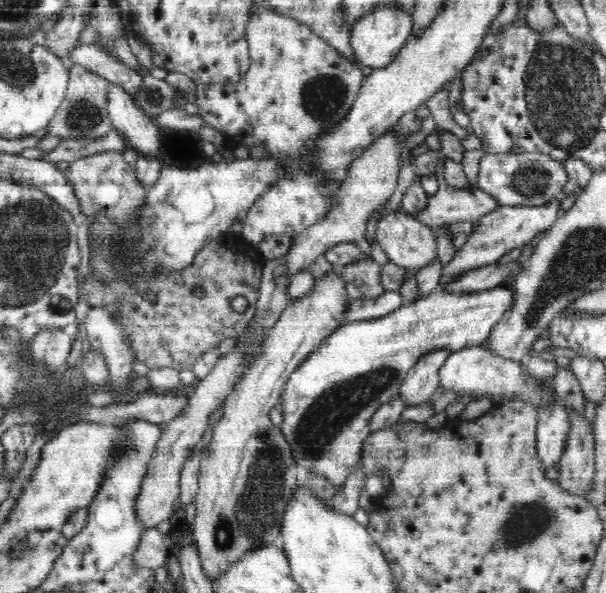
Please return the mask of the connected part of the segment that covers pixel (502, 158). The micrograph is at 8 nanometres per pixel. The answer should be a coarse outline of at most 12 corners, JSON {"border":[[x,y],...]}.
{"border":[[534,151],[486,152],[474,186],[502,206],[566,196],[564,164]]}

